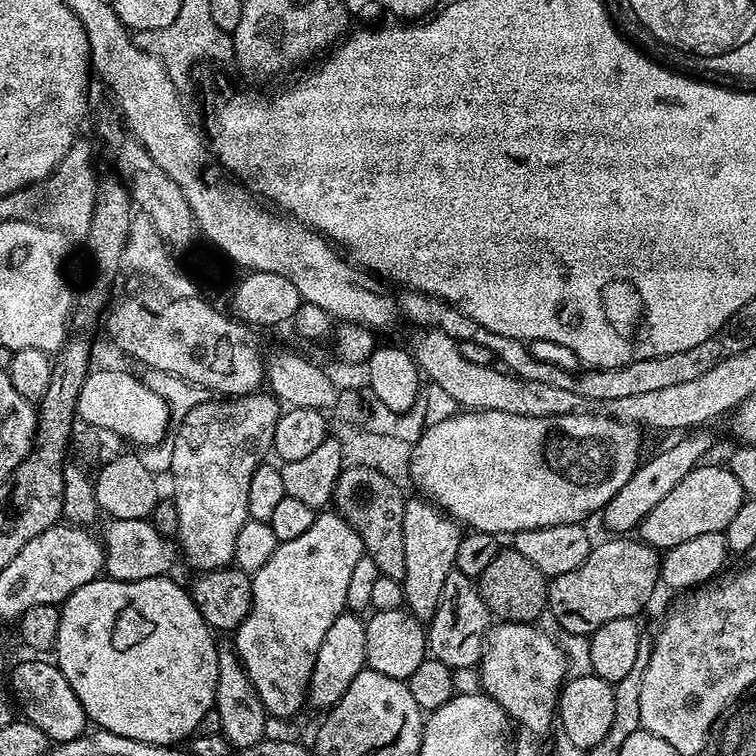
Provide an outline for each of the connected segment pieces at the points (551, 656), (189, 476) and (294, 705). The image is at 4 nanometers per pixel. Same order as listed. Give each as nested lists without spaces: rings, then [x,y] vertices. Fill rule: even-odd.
[[[512,620],[496,622],[488,629],[486,647],[478,665],[479,687],[494,698],[502,710],[506,710],[509,720],[519,727],[521,724],[528,731],[525,733],[541,738],[554,728],[560,690],[566,683],[564,671],[568,667],[570,664],[564,652],[545,629],[535,623],[515,624]]]
[[[264,390],[248,393],[235,398],[216,398],[199,404],[179,421],[180,429],[171,437],[172,446],[172,493],[170,499],[177,508],[178,548],[188,559],[188,564],[197,573],[212,572],[216,568],[226,568],[233,563],[234,542],[238,530],[247,522],[248,507],[246,497],[250,491],[250,477],[266,457],[272,452],[274,426],[278,422],[282,405],[275,396]]]
[[[324,510],[317,515],[310,530],[298,538],[279,541],[274,554],[270,554],[270,562],[262,570],[251,573],[252,605],[244,621],[234,630],[234,651],[269,717],[292,716],[300,707],[305,707],[318,646],[322,646],[322,638],[326,638],[326,630],[330,630],[334,618],[346,610],[346,590],[354,562],[365,554],[362,538],[358,538],[354,529],[334,510]]]

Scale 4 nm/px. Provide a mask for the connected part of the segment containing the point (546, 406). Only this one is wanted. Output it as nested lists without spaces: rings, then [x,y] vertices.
[[[426,328],[413,332],[416,333],[412,336],[410,351],[421,373],[431,383],[442,386],[461,409],[502,410],[523,416],[559,416],[562,412],[575,412],[581,407],[580,396],[570,390],[558,390],[558,386],[546,386],[546,382],[530,382],[492,364],[470,362],[470,358],[462,354],[458,341],[442,330]]]

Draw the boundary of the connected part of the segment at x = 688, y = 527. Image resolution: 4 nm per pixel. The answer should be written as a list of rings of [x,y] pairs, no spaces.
[[[702,462],[697,468],[687,472],[678,486],[674,486],[674,490],[670,490],[670,494],[666,494],[666,498],[662,498],[662,502],[658,502],[658,506],[654,506],[650,514],[646,514],[638,529],[639,539],[657,550],[667,550],[698,534],[724,533],[746,497],[742,486],[738,486],[738,478],[734,478],[727,466],[723,463],[708,463]]]

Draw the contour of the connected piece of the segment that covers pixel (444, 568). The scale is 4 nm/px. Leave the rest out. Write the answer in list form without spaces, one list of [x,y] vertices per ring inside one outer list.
[[[408,498],[404,501],[402,539],[406,545],[406,574],[402,583],[407,610],[419,621],[427,622],[432,619],[434,610],[438,610],[438,598],[442,598],[442,586],[446,583],[446,574],[455,569],[462,528],[431,500],[415,499]]]

